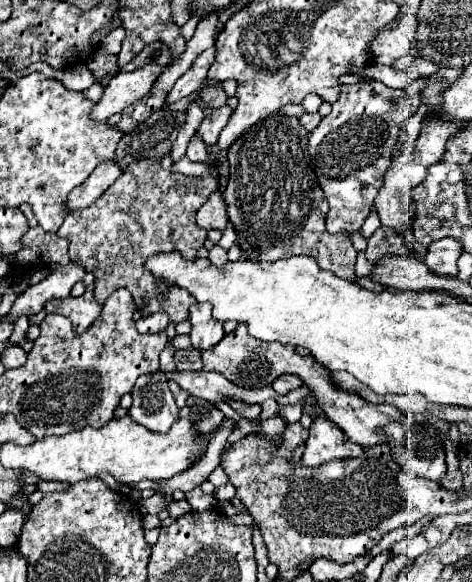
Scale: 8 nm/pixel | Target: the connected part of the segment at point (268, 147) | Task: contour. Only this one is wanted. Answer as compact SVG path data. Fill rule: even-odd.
M275 112L273 116L267 116L265 120L261 120L261 124L255 124L253 128L249 128L249 132L241 134L241 138L237 138L237 142L231 144L231 148L227 150L231 176L223 192L223 198L227 202L229 220L237 232L235 244L241 248L243 260L277 262L279 258L305 254L305 256L313 256L321 268L331 270L333 274L349 282L357 282L357 276L355 276L357 250L351 244L349 232L329 234L325 230L325 216L329 206L317 182L317 176L313 172L313 164L311 164L311 156L307 148L309 146L307 136L309 132L305 130L305 126L299 122L297 116L283 116Z

